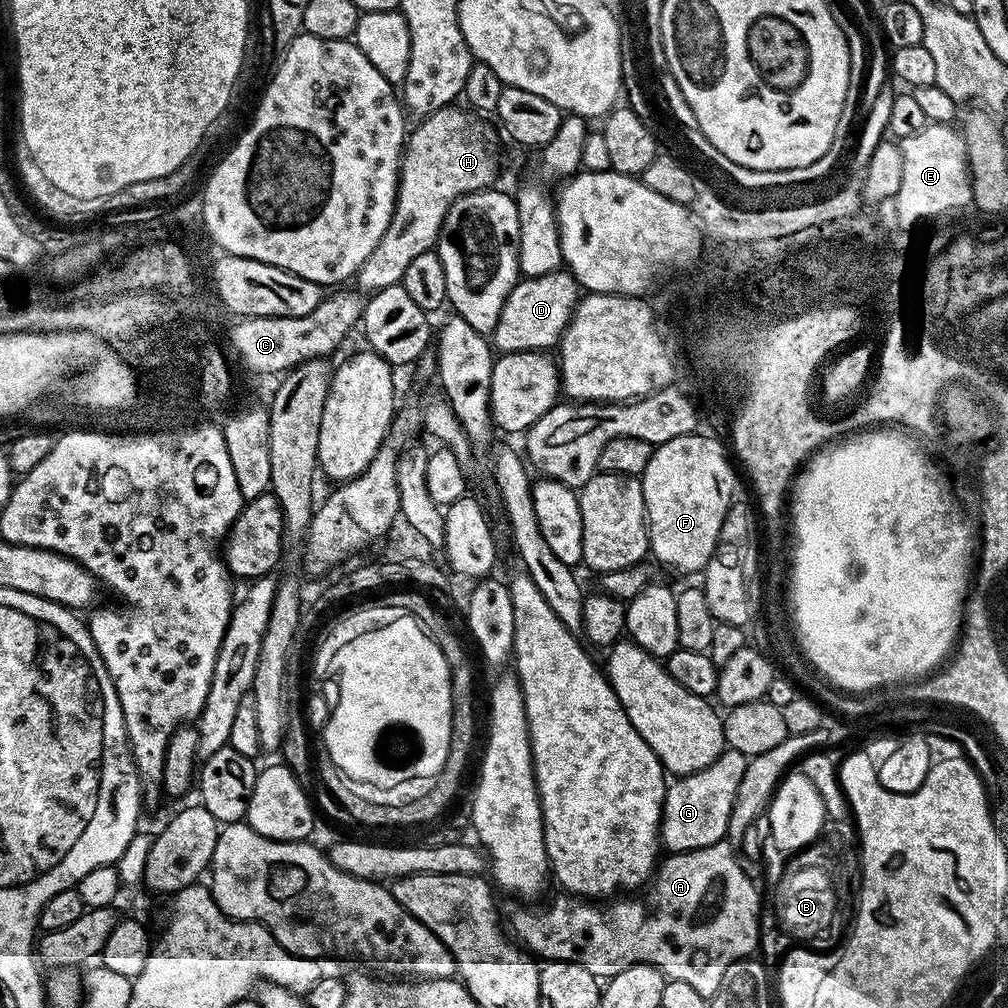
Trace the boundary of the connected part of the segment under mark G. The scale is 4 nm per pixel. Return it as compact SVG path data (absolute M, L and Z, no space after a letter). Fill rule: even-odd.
M728 748L710 766L669 783L660 815L660 841L669 853L702 849L727 837L730 811L748 761L742 753Z

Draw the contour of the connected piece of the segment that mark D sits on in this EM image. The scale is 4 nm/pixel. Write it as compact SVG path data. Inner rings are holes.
M567 270L517 280L502 306L498 326L490 334L495 351L503 354L555 349L564 337L566 326L571 322L581 299L582 289Z

